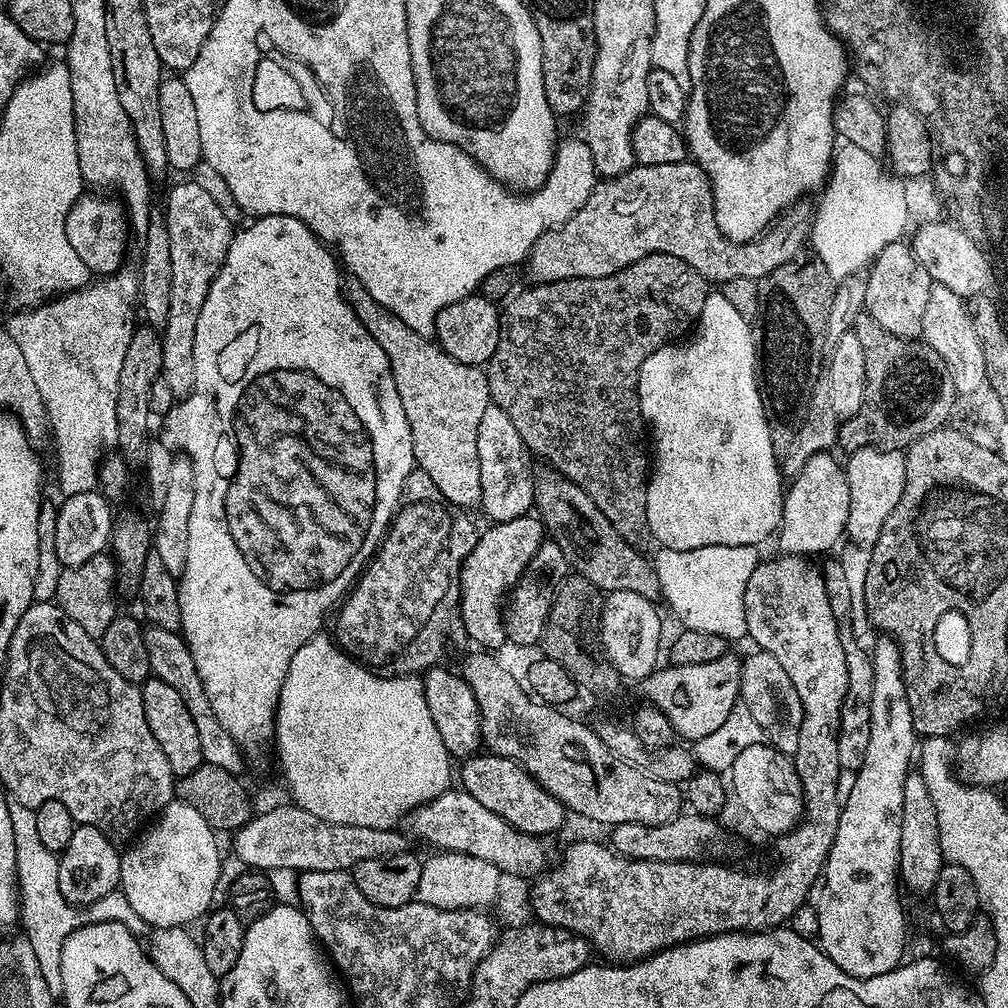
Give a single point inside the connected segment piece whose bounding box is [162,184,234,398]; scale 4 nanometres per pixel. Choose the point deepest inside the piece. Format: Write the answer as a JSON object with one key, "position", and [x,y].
{"position":[200,233]}

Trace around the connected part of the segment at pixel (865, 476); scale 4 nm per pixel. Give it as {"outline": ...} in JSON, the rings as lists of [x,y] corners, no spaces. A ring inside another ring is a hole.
{"outline":[[[859,448],[851,453],[846,461],[846,473],[849,484],[849,516],[846,536],[856,544],[871,546],[880,538],[880,530],[886,518],[898,506],[902,490],[906,486],[905,453],[887,448]]]}

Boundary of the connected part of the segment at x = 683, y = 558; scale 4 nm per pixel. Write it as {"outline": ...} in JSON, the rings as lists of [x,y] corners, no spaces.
{"outline":[[[739,544],[738,546],[706,546],[705,548],[695,548],[694,550],[674,550],[663,546],[655,549],[654,563],[658,582],[660,583],[660,593],[663,603],[668,603],[672,607],[672,612],[681,620],[684,628],[694,630],[706,630],[706,634],[718,634],[722,639],[729,642],[744,640],[748,634],[746,626],[746,614],[744,613],[744,595],[746,594],[746,584],[750,582],[750,574],[754,574],[756,565],[761,563],[760,548],[754,544]]]}

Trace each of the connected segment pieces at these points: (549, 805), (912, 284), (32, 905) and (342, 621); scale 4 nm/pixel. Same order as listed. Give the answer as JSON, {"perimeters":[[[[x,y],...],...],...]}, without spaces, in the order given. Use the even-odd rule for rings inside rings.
{"perimeters":[[[[476,754],[463,761],[464,769],[459,769],[463,791],[469,792],[477,802],[482,802],[486,810],[498,814],[507,823],[530,836],[546,838],[564,824],[566,809],[564,803],[550,795],[521,764],[515,764],[505,756]]],[[[904,242],[885,244],[866,272],[866,302],[868,315],[878,322],[890,334],[905,338],[916,338],[922,330],[922,314],[926,310],[926,301],[930,298],[933,281],[930,274],[918,262],[911,247]]],[[[15,802],[9,803],[10,820],[14,830],[14,846],[16,847],[16,878],[18,881],[18,906],[22,911],[22,922],[26,939],[38,958],[42,970],[42,978],[46,978],[46,986],[53,994],[62,993],[62,946],[68,937],[69,925],[64,925],[64,908],[66,901],[58,886],[58,870],[60,862],[57,853],[46,850],[42,838],[38,838],[36,813],[33,809]]],[[[413,470],[404,479],[403,499],[396,515],[392,517],[384,539],[380,541],[378,555],[365,567],[338,608],[340,617],[336,620],[335,639],[339,647],[361,664],[368,660],[384,660],[388,652],[396,652],[396,648],[400,648],[400,644],[404,644],[404,640],[408,640],[408,636],[412,636],[412,632],[420,628],[420,620],[424,620],[424,616],[432,612],[432,604],[436,604],[436,600],[444,596],[448,580],[460,580],[460,567],[480,540],[478,527],[476,528],[475,522],[468,517],[471,515],[456,504],[451,504],[440,493],[430,474]]]]}

